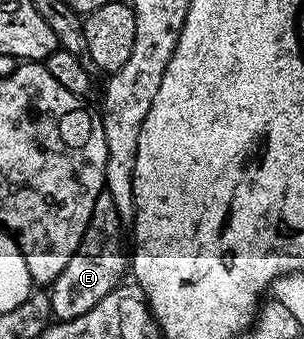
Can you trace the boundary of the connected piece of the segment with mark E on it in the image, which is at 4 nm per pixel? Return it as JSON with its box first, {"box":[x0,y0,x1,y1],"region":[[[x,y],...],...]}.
{"box":[49,192,127,321],"region":[[[101,192],[99,198],[95,198],[95,210],[91,210],[91,222],[87,222],[87,230],[79,242],[79,250],[63,266],[63,274],[55,278],[49,293],[49,311],[58,321],[79,318],[87,314],[111,290],[122,283],[127,272],[127,244],[121,241],[121,228],[123,221],[119,218],[119,210],[115,210],[115,201],[111,199],[109,192]]]}

